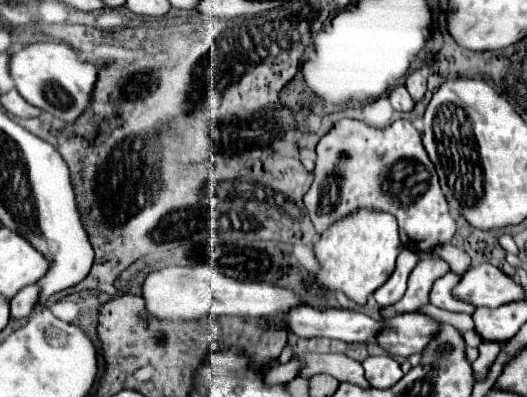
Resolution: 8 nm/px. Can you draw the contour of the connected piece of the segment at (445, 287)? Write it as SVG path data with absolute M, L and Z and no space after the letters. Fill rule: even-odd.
M447 272L445 276L441 276L441 278L433 284L433 288L431 288L431 292L429 292L429 302L431 302L433 306L443 308L443 310L449 310L449 312L465 312L465 314L471 314L471 312L475 310L471 304L465 304L465 302L455 300L455 298L451 296L451 290L453 290L453 286L455 286L457 282L459 282L459 276L457 276L457 274Z

